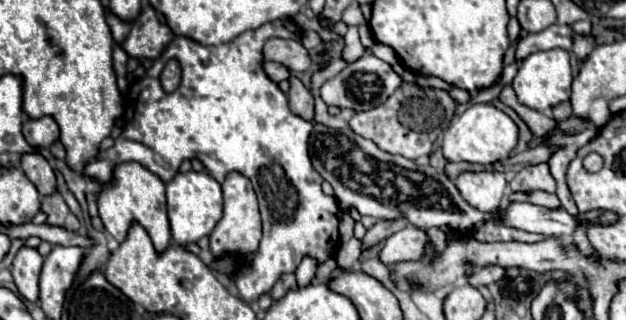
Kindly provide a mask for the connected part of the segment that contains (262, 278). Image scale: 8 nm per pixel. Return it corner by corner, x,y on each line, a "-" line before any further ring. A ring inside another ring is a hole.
271,21
257,29
245,31
239,37
235,37
229,43
223,45
201,45
189,37
175,35
173,43
165,47
159,59
153,61
151,69
145,73
145,77
131,85
125,105
125,129
121,133
121,139
131,141
131,153
125,151
125,143
117,143
117,153
113,149
103,151
99,159
89,163
83,171
83,175
95,177
99,183
111,181
113,167
123,161
137,161
143,167
151,169
155,175
161,177
163,183
169,183
173,175
179,171
179,165
183,159
197,157
205,169
223,183
225,175
231,171
239,171
245,177
251,179
253,189
259,197
259,211
261,211
261,223
263,223
263,237
259,241
259,249
253,255
253,261
249,265
229,265
229,257
221,255
211,261
211,267
227,277
235,287
239,297
245,303
255,303
263,293
269,293
275,281
283,273
295,273
301,259
313,257
317,265
331,259
339,247
339,219
341,209
335,201
335,197
327,197
321,191
321,175
313,169
309,151
307,151
307,139
313,129
313,125
289,111
287,95
263,73
263,43
271,37
285,37
285,39
301,39
299,27
295,27
293,21
-
169,59
179,59
181,65
181,85
173,93
165,93
161,89
161,69

